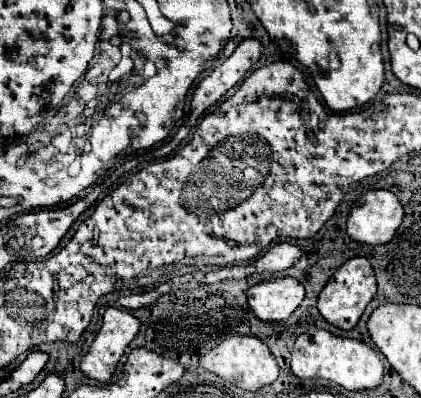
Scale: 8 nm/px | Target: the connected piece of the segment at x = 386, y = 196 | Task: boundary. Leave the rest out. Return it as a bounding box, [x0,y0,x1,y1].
[347,190,403,244]

